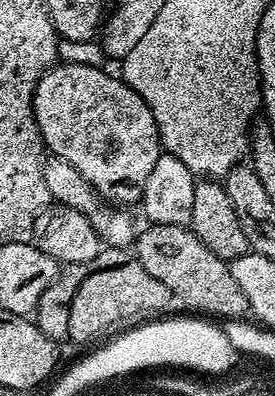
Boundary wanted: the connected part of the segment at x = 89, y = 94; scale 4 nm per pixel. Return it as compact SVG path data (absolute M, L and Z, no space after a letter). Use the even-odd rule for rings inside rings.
M62 62L54 63L52 68L49 68L41 75L33 91L33 113L35 114L35 122L41 131L44 147L48 149L52 155L59 157L60 160L71 162L71 166L75 166L79 170L79 174L83 174L83 178L97 191L98 196L100 196L102 200L114 206L136 205L143 194L144 183L147 181L147 178L150 177L151 170L154 169L156 160L159 159L163 153L161 136L157 133L157 123L151 114L151 110L147 106L147 102L143 102L143 98L132 86L126 84L124 79L117 77L116 80L111 73L104 72L104 70L104 67L97 67L95 65L79 65Z

